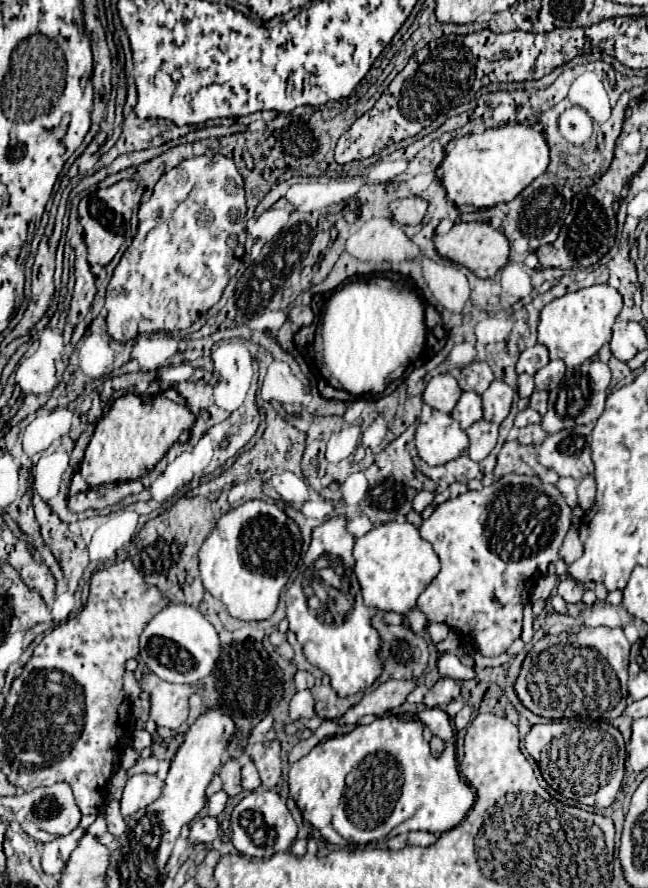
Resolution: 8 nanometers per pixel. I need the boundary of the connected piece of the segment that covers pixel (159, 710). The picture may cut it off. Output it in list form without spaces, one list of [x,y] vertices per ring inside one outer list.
[[[147,672],[141,680],[141,686],[145,692],[151,694],[151,720],[157,726],[177,730],[189,714],[187,698],[193,692],[199,692],[197,686],[189,684],[171,684],[155,676],[153,672]]]

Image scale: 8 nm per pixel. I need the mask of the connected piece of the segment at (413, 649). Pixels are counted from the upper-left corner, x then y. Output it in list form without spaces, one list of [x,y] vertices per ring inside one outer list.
[[[383,612],[373,614],[371,624],[377,628],[381,636],[379,656],[383,662],[383,672],[377,678],[379,682],[385,680],[415,680],[419,678],[429,660],[427,640],[405,626],[389,626],[383,620]]]

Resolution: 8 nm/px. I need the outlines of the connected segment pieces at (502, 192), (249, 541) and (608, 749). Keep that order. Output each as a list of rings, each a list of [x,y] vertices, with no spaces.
[[[519,122],[499,128],[487,128],[481,134],[467,134],[447,146],[447,156],[441,164],[441,182],[447,198],[457,206],[471,204],[475,208],[491,208],[501,202],[511,202],[549,166],[549,146],[541,132]]]
[[[249,500],[237,508],[231,508],[225,516],[221,516],[209,538],[203,542],[199,550],[199,570],[203,586],[211,596],[215,596],[227,606],[227,612],[233,618],[245,622],[267,620],[277,608],[279,594],[297,564],[299,552],[301,552],[301,534],[297,524],[291,518],[287,518],[287,514],[281,508],[277,508],[275,502]]]
[[[567,720],[535,724],[525,736],[525,748],[529,756],[537,762],[545,782],[553,790],[571,796],[575,802],[597,810],[603,810],[615,802],[615,796],[621,790],[623,782],[625,742],[621,732],[611,724],[599,722],[595,726],[579,726],[579,728],[573,728]]]

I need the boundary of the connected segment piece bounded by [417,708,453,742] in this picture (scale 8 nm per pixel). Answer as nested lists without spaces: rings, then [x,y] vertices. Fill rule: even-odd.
[[[429,708],[429,710],[419,712],[417,716],[423,720],[425,726],[431,728],[431,732],[433,732],[435,736],[439,736],[439,738],[445,740],[445,742],[447,742],[447,740],[453,740],[451,720],[449,720],[449,716],[447,716],[443,710],[439,710],[439,708]]]

